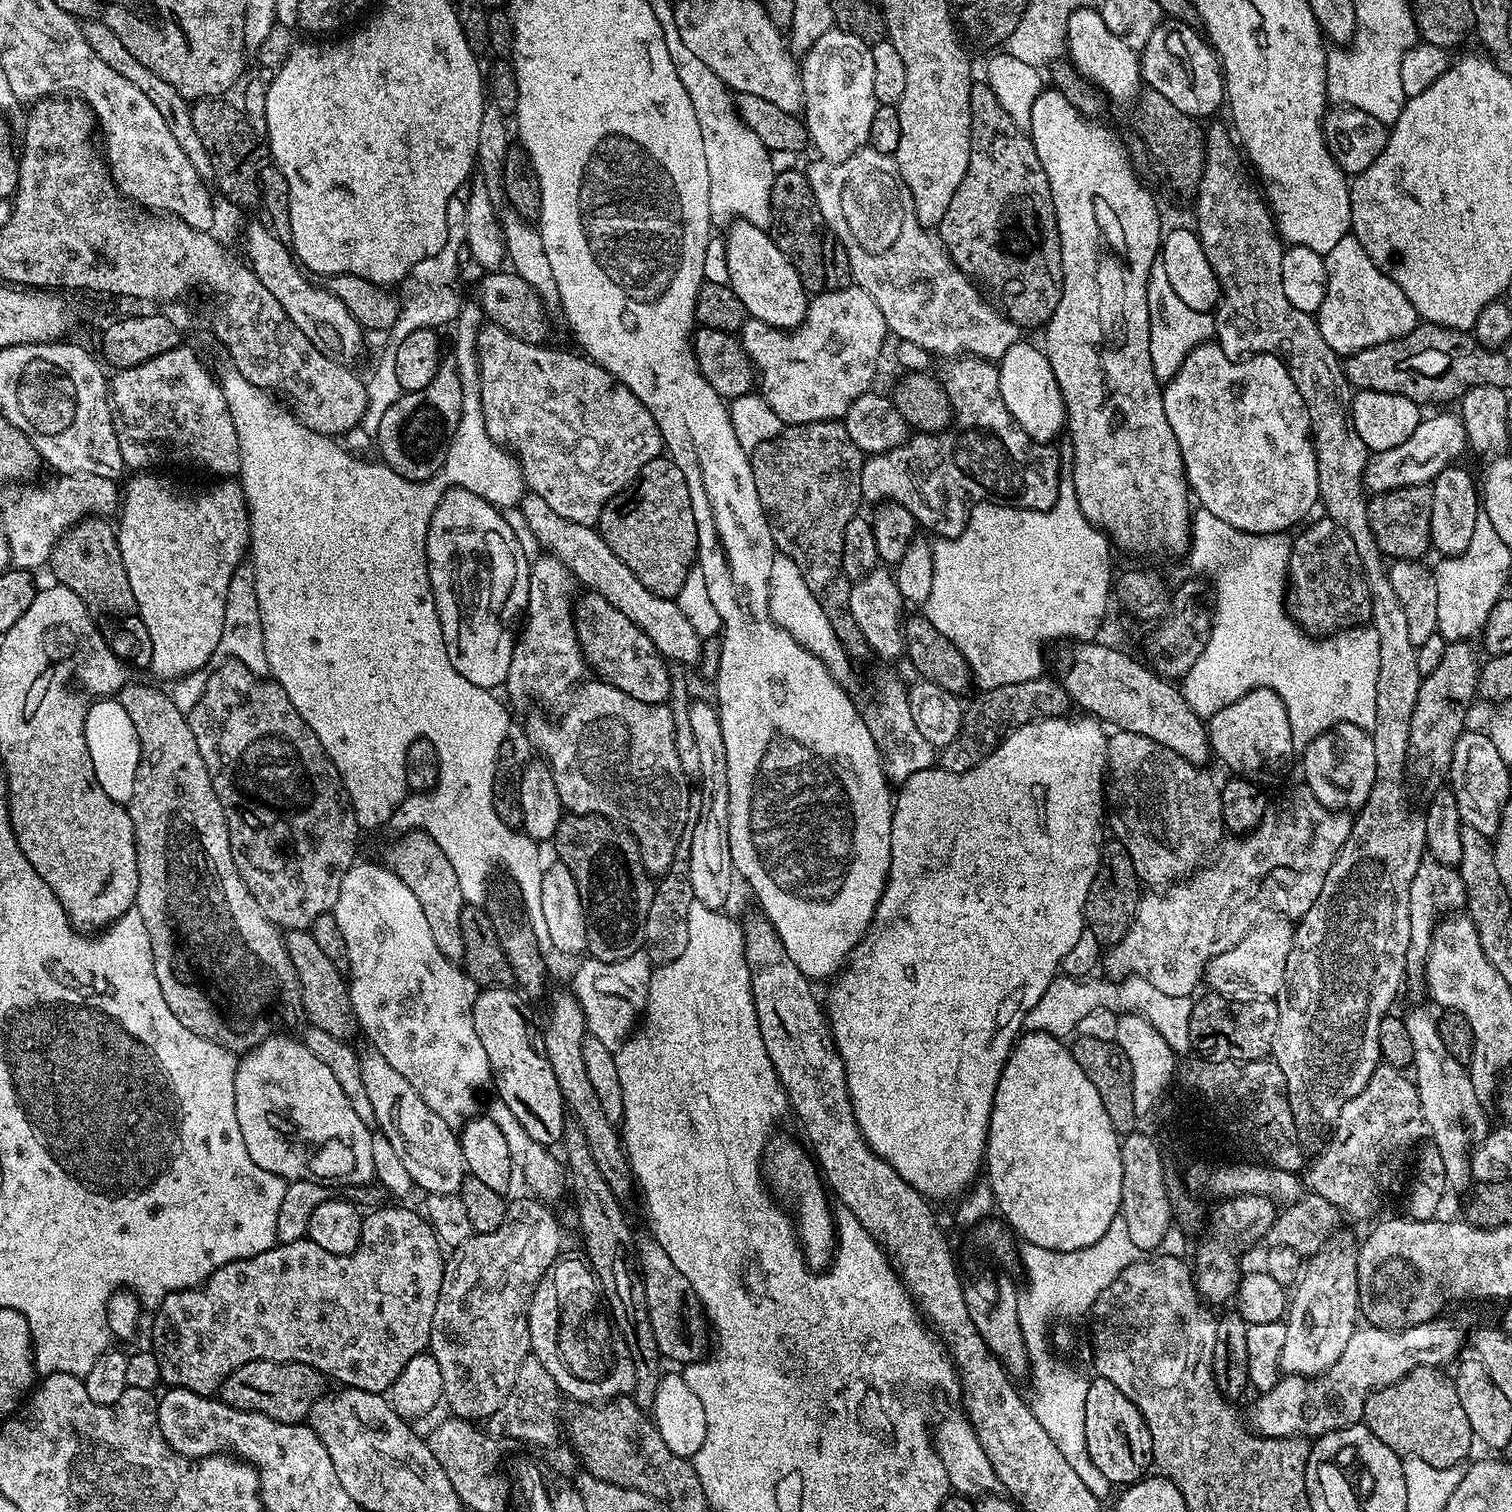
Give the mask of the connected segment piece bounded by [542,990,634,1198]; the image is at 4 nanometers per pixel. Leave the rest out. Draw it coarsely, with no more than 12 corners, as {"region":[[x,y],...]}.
{"region":[[573,992],[553,994],[542,1035],[567,1115],[610,1190],[634,1192],[617,1125],[582,1059]]}

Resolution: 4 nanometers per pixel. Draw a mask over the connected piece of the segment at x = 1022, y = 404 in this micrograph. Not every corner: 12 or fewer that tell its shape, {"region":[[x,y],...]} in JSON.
{"region":[[1039,347],[998,361],[1000,397],[1026,435],[1055,441],[1064,399]]}

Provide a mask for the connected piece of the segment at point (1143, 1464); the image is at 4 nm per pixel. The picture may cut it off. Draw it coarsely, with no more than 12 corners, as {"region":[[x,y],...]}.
{"region":[[1101,1376],[1086,1395],[1086,1448],[1113,1486],[1154,1464],[1138,1406]]}

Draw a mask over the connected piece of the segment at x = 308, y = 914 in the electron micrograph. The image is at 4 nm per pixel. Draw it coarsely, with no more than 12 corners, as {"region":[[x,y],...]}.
{"region":[[228,658],[187,713],[235,860],[281,930],[362,836],[322,742]]}

